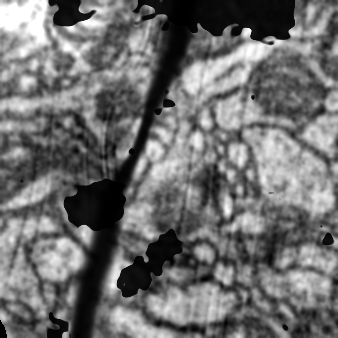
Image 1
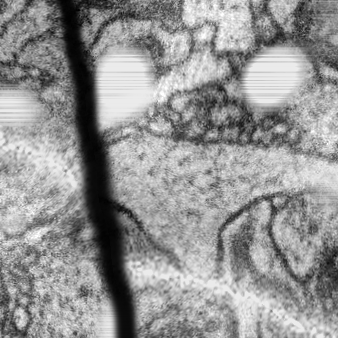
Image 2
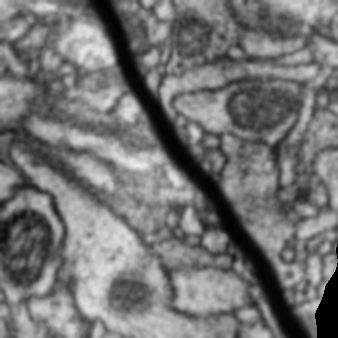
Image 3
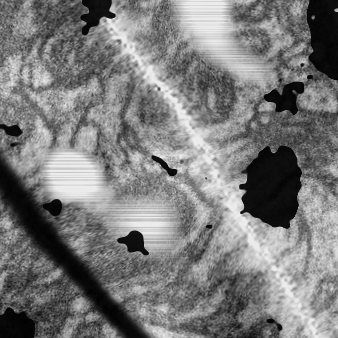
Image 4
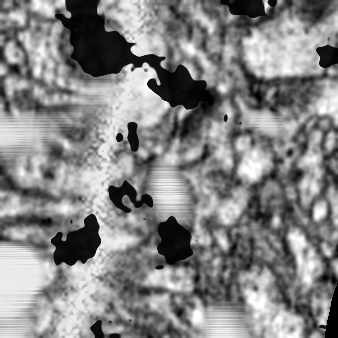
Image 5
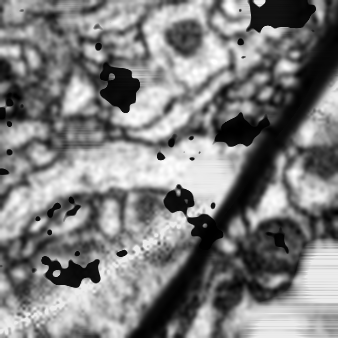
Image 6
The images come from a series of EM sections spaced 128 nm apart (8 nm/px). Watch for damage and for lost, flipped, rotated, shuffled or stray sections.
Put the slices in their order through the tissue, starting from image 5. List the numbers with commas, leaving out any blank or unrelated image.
5, 4, 1, 3, 2, 6

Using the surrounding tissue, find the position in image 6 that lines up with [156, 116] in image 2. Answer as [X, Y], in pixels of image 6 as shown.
[214, 112]

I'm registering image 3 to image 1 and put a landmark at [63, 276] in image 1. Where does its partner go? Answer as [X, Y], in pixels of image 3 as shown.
[10, 203]

